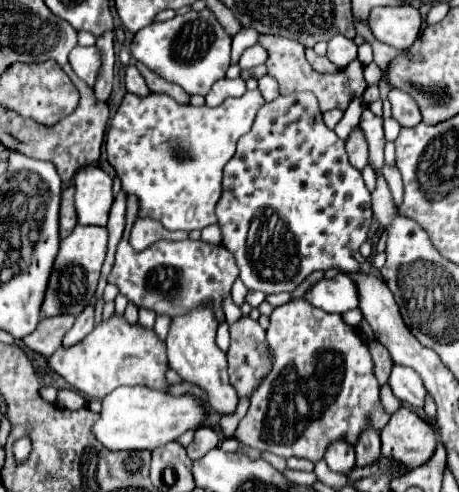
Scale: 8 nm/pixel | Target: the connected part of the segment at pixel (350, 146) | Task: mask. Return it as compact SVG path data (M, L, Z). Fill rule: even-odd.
M353 128L353 132L349 134L347 142L345 142L345 148L347 148L347 154L349 154L349 162L361 170L363 166L367 166L367 160L365 160L365 152L367 152L367 144L365 144L365 136L361 132L361 128Z

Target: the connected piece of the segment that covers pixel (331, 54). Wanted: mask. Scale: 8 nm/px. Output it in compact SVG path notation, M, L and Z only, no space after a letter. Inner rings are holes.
M337 34L329 40L327 46L327 58L337 66L337 68L345 68L347 64L351 64L357 58L357 46L353 40Z

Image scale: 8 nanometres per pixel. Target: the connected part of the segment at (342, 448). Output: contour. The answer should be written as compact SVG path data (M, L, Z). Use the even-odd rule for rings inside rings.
M345 440L333 442L325 452L325 462L329 464L329 468L333 472L349 474L355 466L355 448L353 448L353 444L349 444Z

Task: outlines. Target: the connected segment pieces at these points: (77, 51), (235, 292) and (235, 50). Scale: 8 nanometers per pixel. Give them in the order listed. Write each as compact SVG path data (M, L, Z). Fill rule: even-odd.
M75 46L69 54L69 62L73 72L87 84L93 88L93 84L97 82L99 70L101 70L101 54L95 46L91 48L83 48L83 46Z
M237 278L235 280L235 284L233 284L233 290L231 290L231 298L233 298L233 302L237 304L237 306L241 306L241 304L245 304L245 296L247 296L247 288L245 288L245 284L241 284L241 280Z
M243 28L232 38L231 64L237 64L244 50L257 44L258 36L253 28Z

